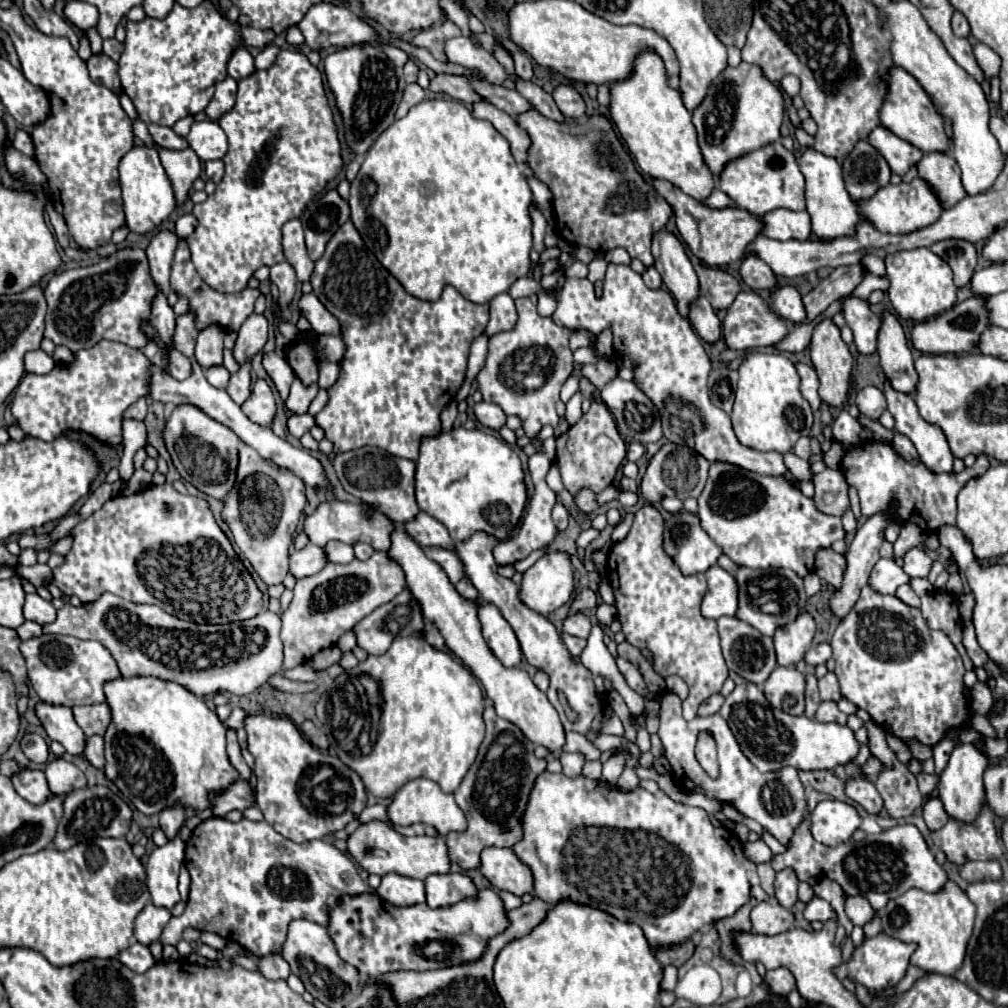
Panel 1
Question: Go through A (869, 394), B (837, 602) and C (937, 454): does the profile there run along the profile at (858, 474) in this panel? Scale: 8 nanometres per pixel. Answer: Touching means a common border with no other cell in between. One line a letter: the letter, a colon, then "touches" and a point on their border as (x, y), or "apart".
A: apart
B: touches (881, 513)
C: touches (932, 470)

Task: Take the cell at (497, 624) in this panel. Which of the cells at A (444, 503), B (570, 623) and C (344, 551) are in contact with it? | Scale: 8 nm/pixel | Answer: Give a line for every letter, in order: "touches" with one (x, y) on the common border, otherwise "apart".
A: apart
B: apart
C: apart

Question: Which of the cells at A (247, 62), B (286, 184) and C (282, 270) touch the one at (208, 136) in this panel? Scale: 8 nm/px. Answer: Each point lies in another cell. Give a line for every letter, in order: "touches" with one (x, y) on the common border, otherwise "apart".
A: apart
B: touches (225, 136)
C: apart

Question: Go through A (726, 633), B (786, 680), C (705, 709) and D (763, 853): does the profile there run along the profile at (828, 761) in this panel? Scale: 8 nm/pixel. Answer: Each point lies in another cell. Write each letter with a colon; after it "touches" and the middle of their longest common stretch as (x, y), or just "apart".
A: touches (752, 682)
B: touches (779, 709)
C: touches (721, 705)
D: apart

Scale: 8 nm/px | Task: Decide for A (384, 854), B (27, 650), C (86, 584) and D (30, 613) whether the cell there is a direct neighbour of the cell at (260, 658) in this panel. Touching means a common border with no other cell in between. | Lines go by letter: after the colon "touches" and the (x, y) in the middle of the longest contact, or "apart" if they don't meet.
A: apart
B: touches (90, 639)
C: touches (168, 612)
D: touches (52, 620)

